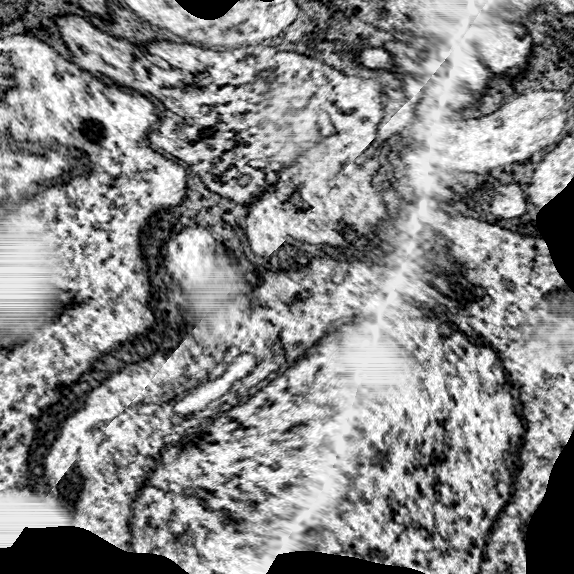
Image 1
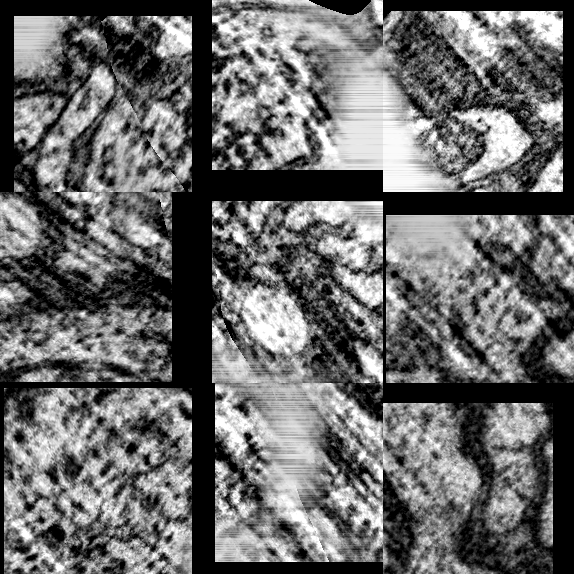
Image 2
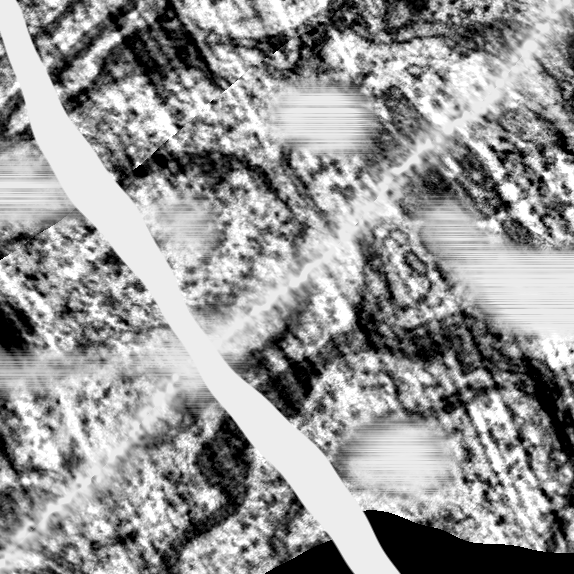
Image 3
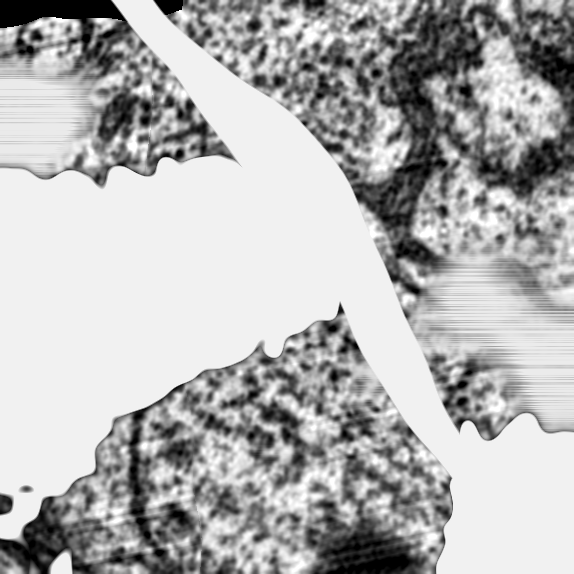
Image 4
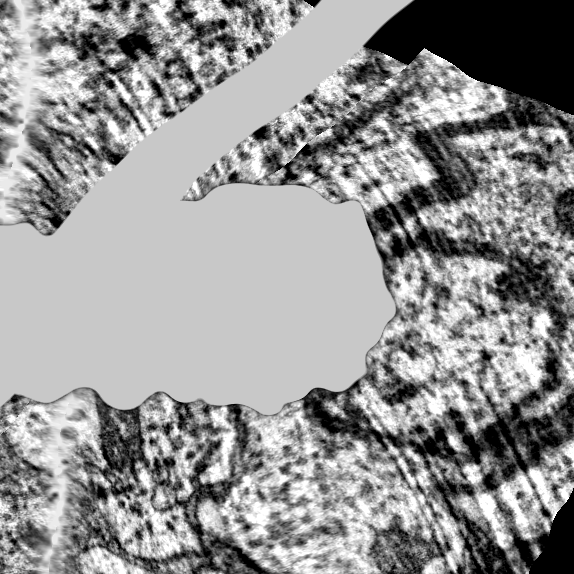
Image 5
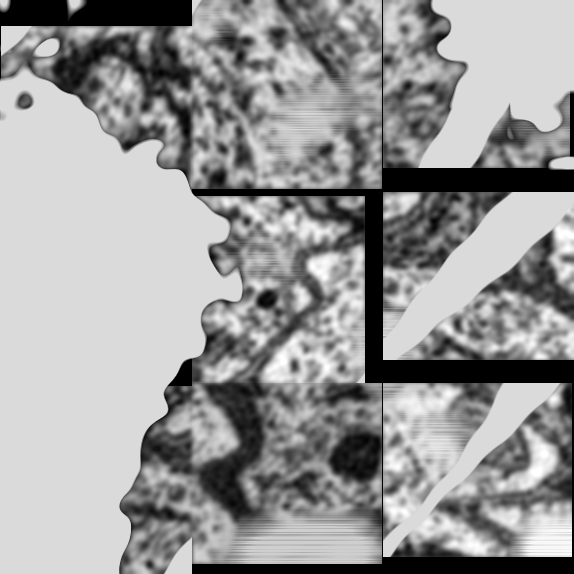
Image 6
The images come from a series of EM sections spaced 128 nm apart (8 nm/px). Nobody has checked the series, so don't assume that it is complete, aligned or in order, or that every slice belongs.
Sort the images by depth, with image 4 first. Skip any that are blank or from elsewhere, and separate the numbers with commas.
4, 3, 5, 6, 1, 2

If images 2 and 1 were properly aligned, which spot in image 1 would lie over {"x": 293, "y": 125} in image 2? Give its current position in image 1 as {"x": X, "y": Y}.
{"x": 168, "y": 121}

